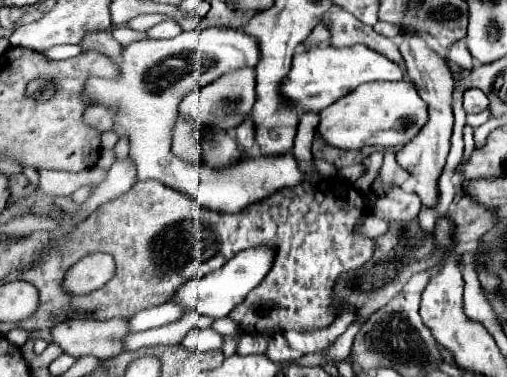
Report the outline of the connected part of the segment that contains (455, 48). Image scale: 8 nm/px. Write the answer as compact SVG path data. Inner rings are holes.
M458 41L452 45L452 49L448 51L448 57L454 65L460 65L464 71L470 71L474 67L474 61L472 61L472 55L468 53L468 47L464 41Z

